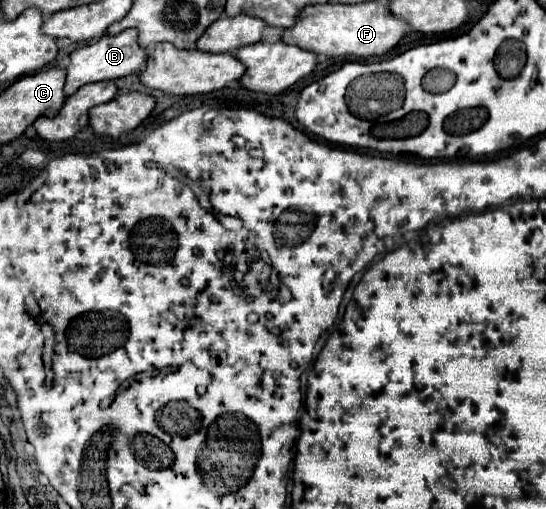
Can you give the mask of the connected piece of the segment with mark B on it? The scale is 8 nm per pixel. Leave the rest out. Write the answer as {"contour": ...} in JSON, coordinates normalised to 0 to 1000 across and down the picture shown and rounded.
{"contour":[[[249,57],[223,61],[220,69],[190,69],[176,84],[147,92],[128,108],[128,128],[121,136],[125,151],[121,151],[117,179],[121,179],[121,187],[132,187],[150,167],[176,163],[176,159],[194,159],[194,155],[220,155],[220,151],[231,151],[238,143],[260,139],[264,128],[267,128],[267,116],[271,116],[271,104],[267,104],[267,96],[256,92]]]}

